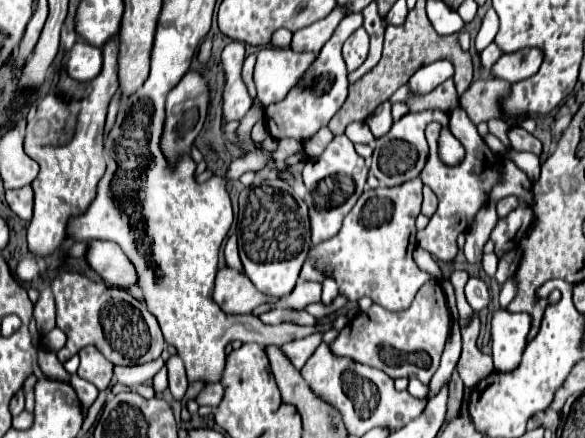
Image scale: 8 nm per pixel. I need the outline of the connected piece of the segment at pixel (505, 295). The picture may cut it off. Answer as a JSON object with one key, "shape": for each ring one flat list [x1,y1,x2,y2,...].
{"shape":[[509,277,509,279,507,279,507,283,505,283,505,285,503,285,503,289,501,289,501,299,499,299,499,303,501,303,501,307,503,307,503,309,507,309,507,305,513,301,515,293,517,293,515,277]]}

